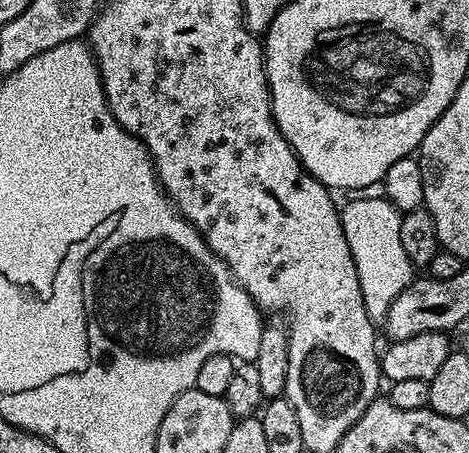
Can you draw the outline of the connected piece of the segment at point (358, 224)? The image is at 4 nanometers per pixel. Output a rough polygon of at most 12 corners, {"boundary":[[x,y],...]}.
{"boundary":[[359,194],[341,219],[372,322],[413,279],[401,213]]}

